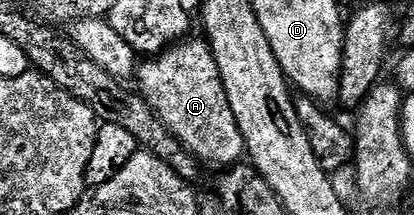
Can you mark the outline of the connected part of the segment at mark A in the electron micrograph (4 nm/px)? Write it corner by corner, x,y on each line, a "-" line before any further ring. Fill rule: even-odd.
203,39
176,42
159,56
141,61
135,71
137,89
165,126
201,163
233,167
245,155
243,135
224,90
219,66

